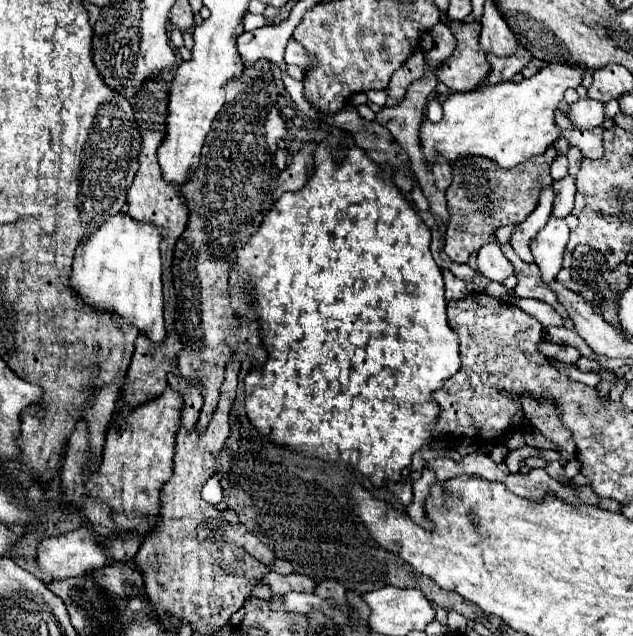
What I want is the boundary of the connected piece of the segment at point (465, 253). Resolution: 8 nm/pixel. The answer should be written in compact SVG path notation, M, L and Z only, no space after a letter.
M555 147L541 155L535 155L513 169L501 169L487 157L467 155L453 161L453 181L445 191L449 209L449 231L445 235L445 253L455 263L467 263L469 255L479 251L483 245L493 243L493 231L503 225L519 225L525 221L539 203L543 187L551 185L549 167L557 157Z

